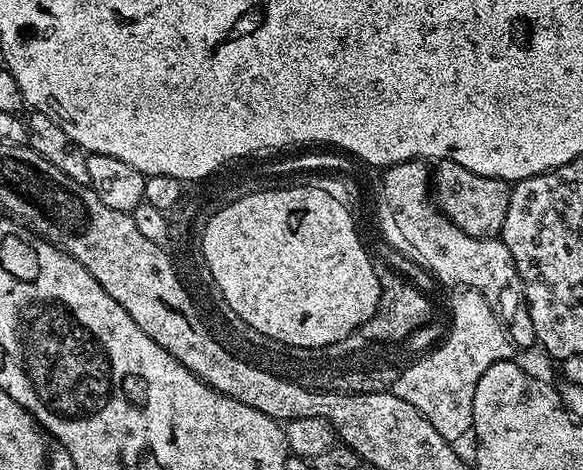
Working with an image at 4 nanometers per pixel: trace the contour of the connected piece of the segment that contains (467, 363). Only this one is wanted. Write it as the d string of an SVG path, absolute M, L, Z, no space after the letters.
M471 289L459 292L460 296L452 303L452 332L443 336L439 345L421 354L408 368L401 370L396 384L390 388L392 394L410 401L442 437L457 441L472 431L474 413L474 389L482 381L482 373L490 365L502 363L513 358L514 348L500 320L492 311L492 306Z

